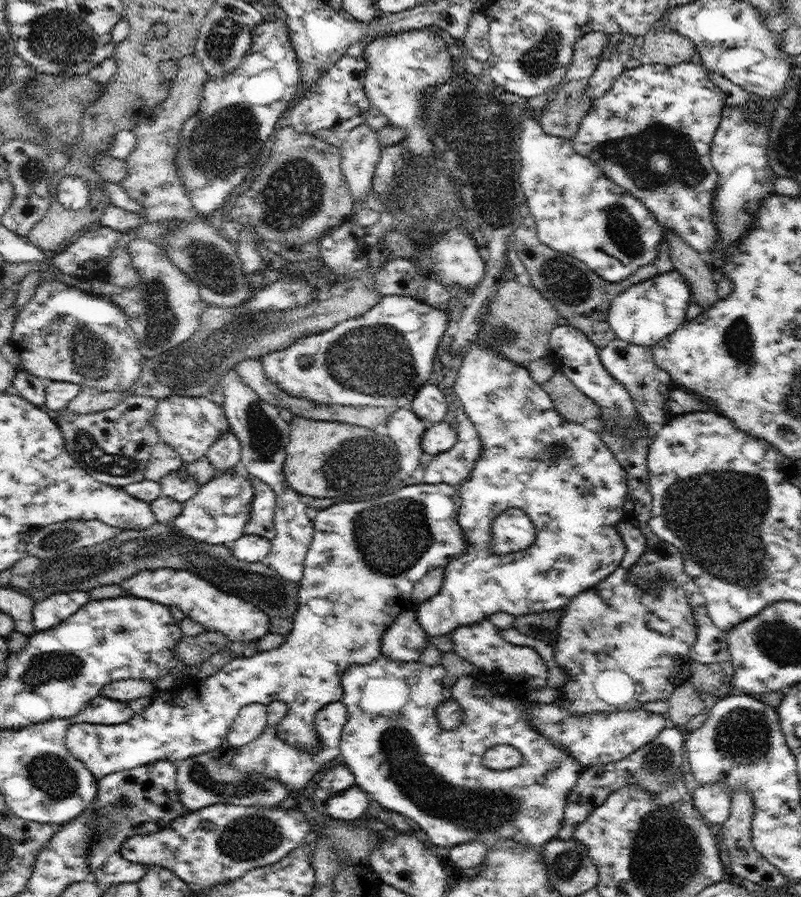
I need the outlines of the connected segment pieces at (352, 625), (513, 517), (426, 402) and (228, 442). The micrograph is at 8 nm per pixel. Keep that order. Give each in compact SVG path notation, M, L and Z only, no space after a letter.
M410 481L404 482L404 484L400 489L394 492L390 498L378 498L368 500L368 502L339 502L335 503L334 506L331 505L325 509L319 509L313 512L313 539L310 549L308 549L308 553L306 553L306 559L304 559L304 575L302 575L302 581L299 583L298 613L293 616L293 627L286 635L284 644L281 644L274 650L257 652L249 657L232 657L220 670L218 670L218 672L215 672L208 678L198 679L196 676L192 675L186 680L183 688L181 685L178 688L173 686L171 689L161 690L161 698L159 700L151 701L144 711L134 714L134 716L125 723L73 724L67 730L65 736L65 742L69 748L70 754L75 756L78 760L81 760L97 781L107 774L112 774L113 772L121 770L130 770L131 768L144 766L145 764L156 762L157 760L166 759L177 763L181 760L186 760L191 756L223 748L221 744L226 743L226 735L242 707L252 703L267 705L269 702L275 700L285 702L289 708L287 710L287 715L279 722L279 725L276 728L278 736L288 744L294 745L296 748L306 749L307 751L317 749L319 747L319 738L315 727L316 713L318 712L318 709L322 708L325 704L342 700L343 689L341 686L341 678L344 671L351 664L368 664L375 658L378 658L382 652L381 646L383 634L389 629L390 625L398 619L398 615L412 609L412 592L414 586L416 586L428 572L439 567L446 567L448 564L454 562L454 560L458 560L458 558L462 556L462 553L468 553L469 544L467 544L467 536L464 534L462 527L458 524L457 518L457 512L461 503L459 489L446 483L428 484Z
M508 507L501 512L491 528L493 542L490 552L512 553L529 548L535 539L535 526L529 516L519 508Z
M427 382L416 393L411 409L426 423L438 423L445 420L447 406L445 395Z
M228 429L208 449L206 458L217 470L216 476L233 470L241 460L242 443L232 429Z

